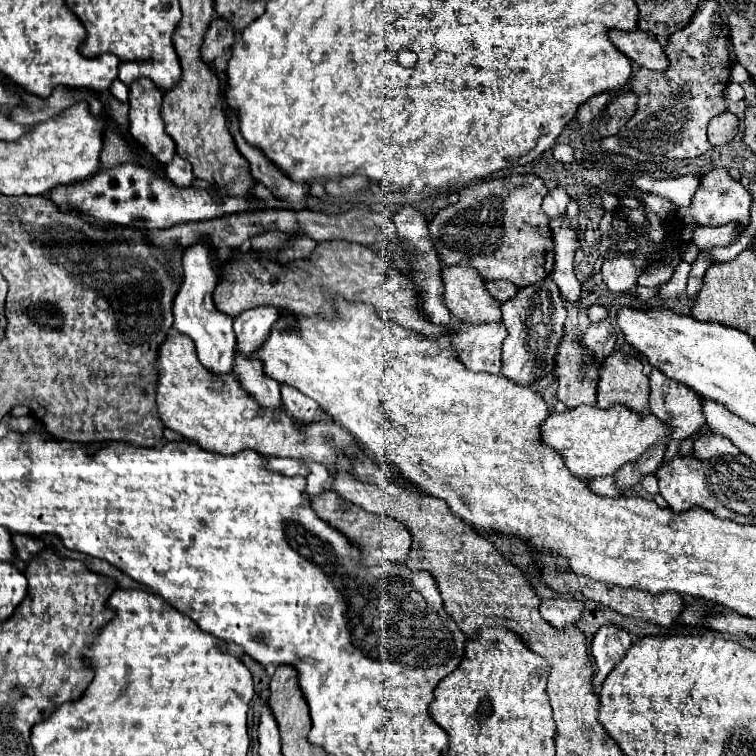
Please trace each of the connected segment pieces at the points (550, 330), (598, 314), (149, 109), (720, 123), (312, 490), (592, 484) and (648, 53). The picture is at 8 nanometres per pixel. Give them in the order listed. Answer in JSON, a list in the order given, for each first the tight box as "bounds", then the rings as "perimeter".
[{"bounds":[501,279,565,385],"perimeter":[[[543,279],[541,283],[533,283],[501,305],[503,325],[507,327],[509,335],[503,341],[503,355],[501,355],[501,375],[519,383],[519,385],[533,385],[535,381],[543,379],[545,375],[553,373],[555,369],[555,351],[565,335],[565,307],[559,297],[557,285],[553,279]]]},{"bounds":[587,305,609,323],"perimeter":[[[591,305],[591,307],[587,307],[587,315],[589,315],[591,323],[599,323],[599,321],[605,321],[609,317],[609,313],[607,313],[607,309],[603,305]]]},{"bounds":[129,77,175,163],"perimeter":[[[137,77],[129,85],[129,129],[133,139],[161,163],[175,157],[175,141],[165,133],[161,119],[161,91],[147,77]]]},{"bounds":[709,111,739,147],"perimeter":[[[725,111],[717,117],[713,117],[713,121],[709,123],[709,141],[711,141],[711,145],[717,147],[717,145],[729,143],[737,135],[737,129],[739,129],[737,115]]]},{"bounds":[307,463,331,497],"perimeter":[[[307,463],[307,465],[311,469],[311,473],[307,475],[307,495],[315,497],[325,489],[325,483],[331,475],[325,471],[325,467],[321,467],[317,463]]]},{"bounds":[589,477,619,497],"perimeter":[[[597,477],[597,479],[591,479],[589,481],[589,489],[595,495],[605,495],[605,497],[617,497],[619,495],[613,477]]]},{"bounds":[609,31,669,71],"perimeter":[[[609,31],[609,39],[621,53],[625,53],[639,67],[655,69],[655,71],[665,71],[669,67],[665,49],[653,33]]]}]

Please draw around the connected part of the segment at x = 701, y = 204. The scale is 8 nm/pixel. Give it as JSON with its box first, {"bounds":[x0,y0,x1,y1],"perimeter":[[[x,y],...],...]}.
{"bounds":[677,167,751,231],"perimeter":[[[721,167],[713,169],[711,173],[703,175],[701,179],[707,181],[707,183],[697,189],[689,207],[677,209],[677,219],[685,225],[697,223],[697,225],[707,225],[707,227],[721,227],[721,225],[727,225],[727,223],[739,223],[737,229],[743,231],[749,225],[749,205],[751,205],[749,191],[739,181],[731,179],[729,173]]]}

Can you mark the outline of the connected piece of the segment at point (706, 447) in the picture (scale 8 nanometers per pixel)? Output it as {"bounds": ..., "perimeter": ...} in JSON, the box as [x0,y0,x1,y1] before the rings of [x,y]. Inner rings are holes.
{"bounds":[693,433,741,459],"perimeter":[[[719,433],[703,435],[693,445],[693,455],[697,459],[711,459],[711,457],[721,457],[721,455],[737,455],[737,453],[741,451],[727,437]]]}

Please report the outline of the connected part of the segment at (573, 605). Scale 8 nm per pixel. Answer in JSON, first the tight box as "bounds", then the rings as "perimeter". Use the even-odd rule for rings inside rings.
{"bounds":[539,599,585,629],"perimeter":[[[547,599],[541,603],[539,611],[549,625],[557,629],[565,629],[569,625],[575,625],[581,619],[585,611],[585,603],[573,599]]]}

